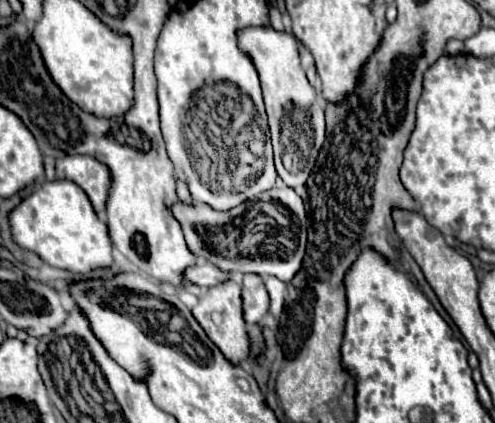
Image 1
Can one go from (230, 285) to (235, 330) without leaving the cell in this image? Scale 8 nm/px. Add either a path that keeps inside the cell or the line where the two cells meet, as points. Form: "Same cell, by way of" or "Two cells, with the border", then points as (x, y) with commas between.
Same cell, by way of (225, 302)

